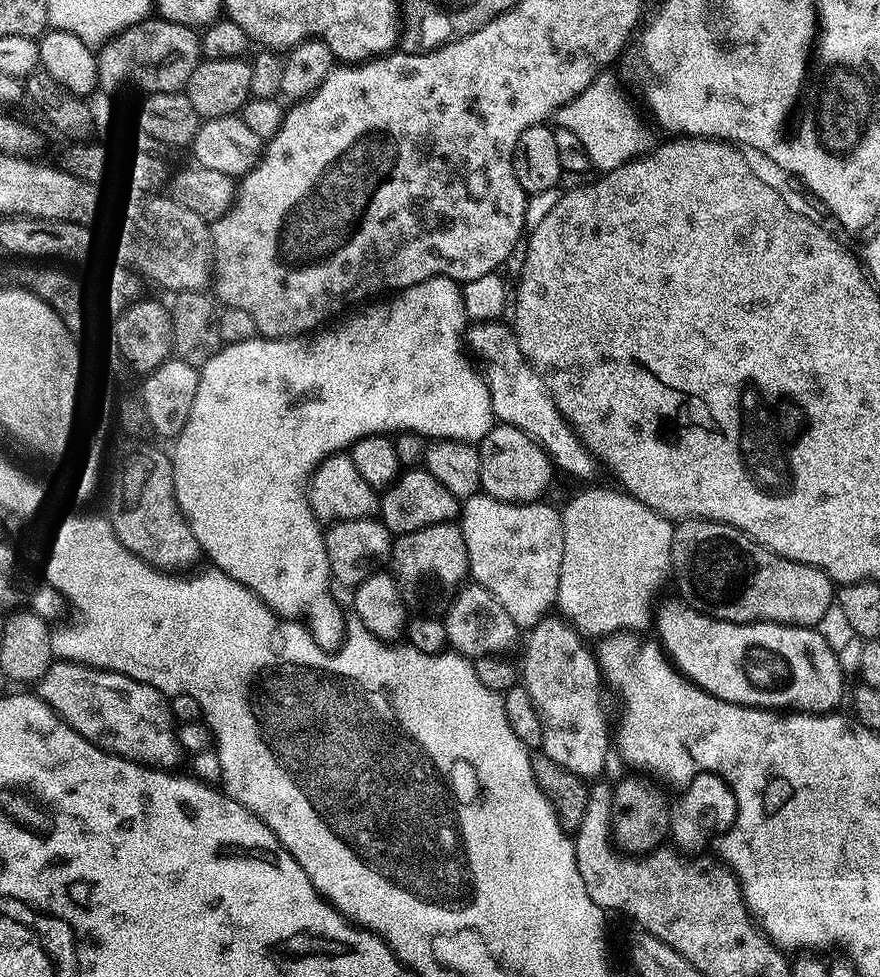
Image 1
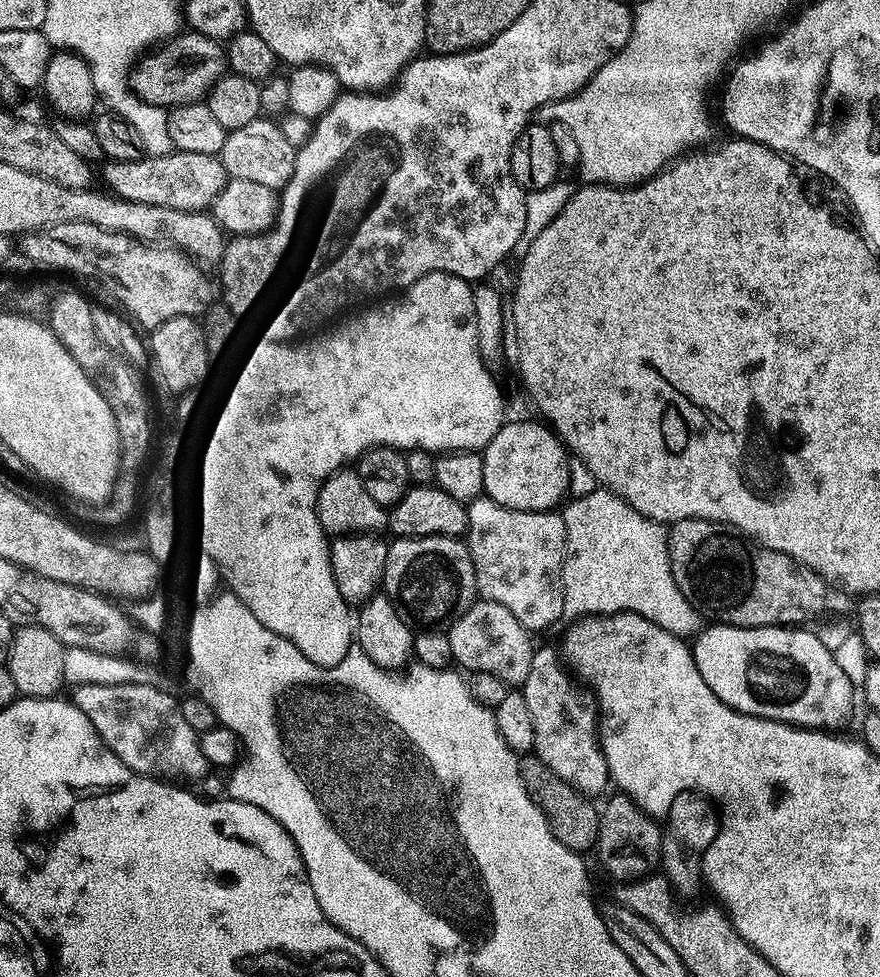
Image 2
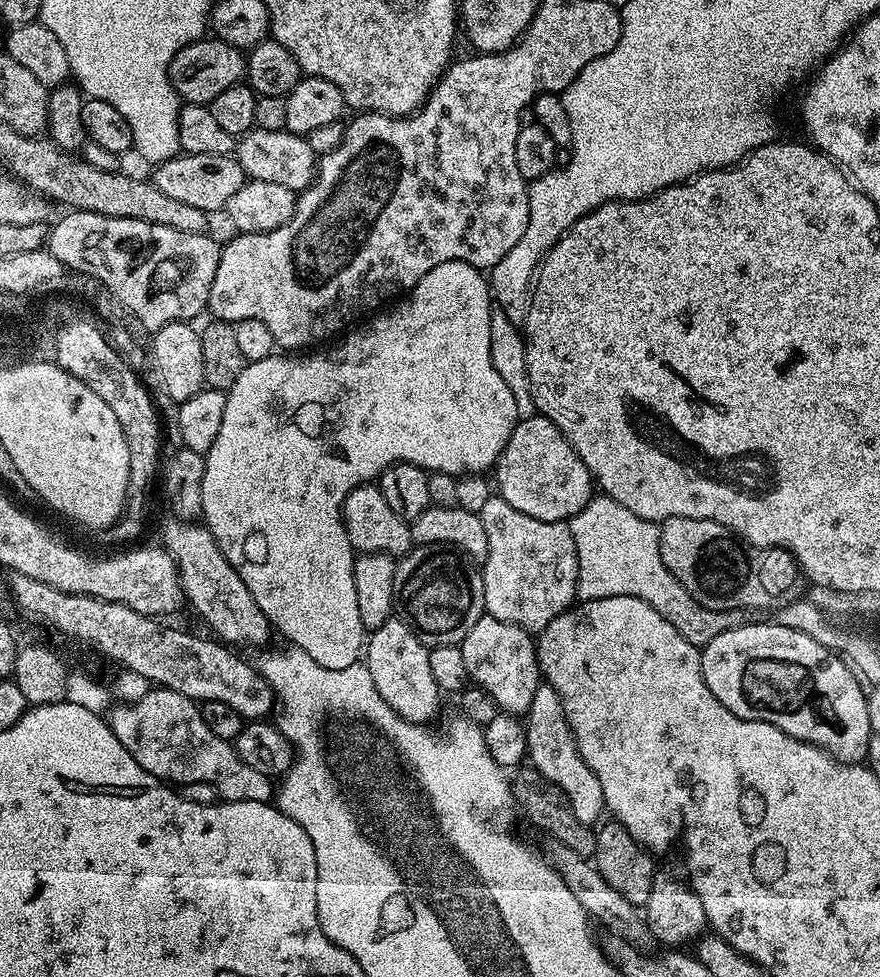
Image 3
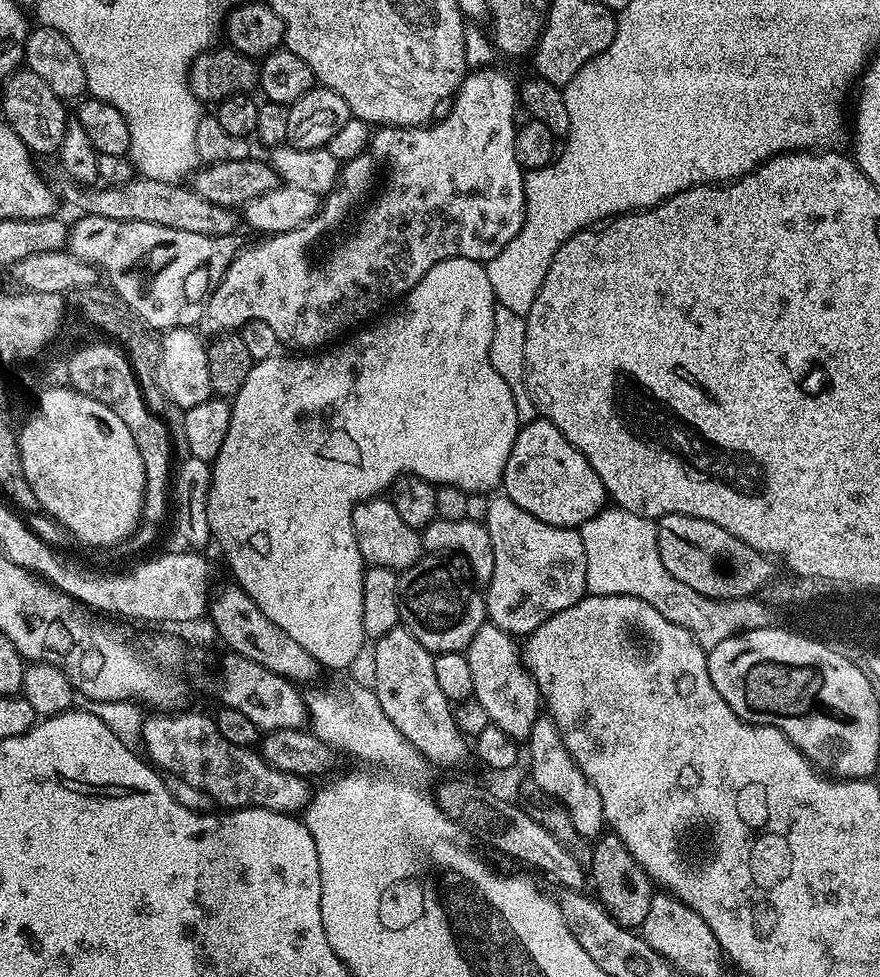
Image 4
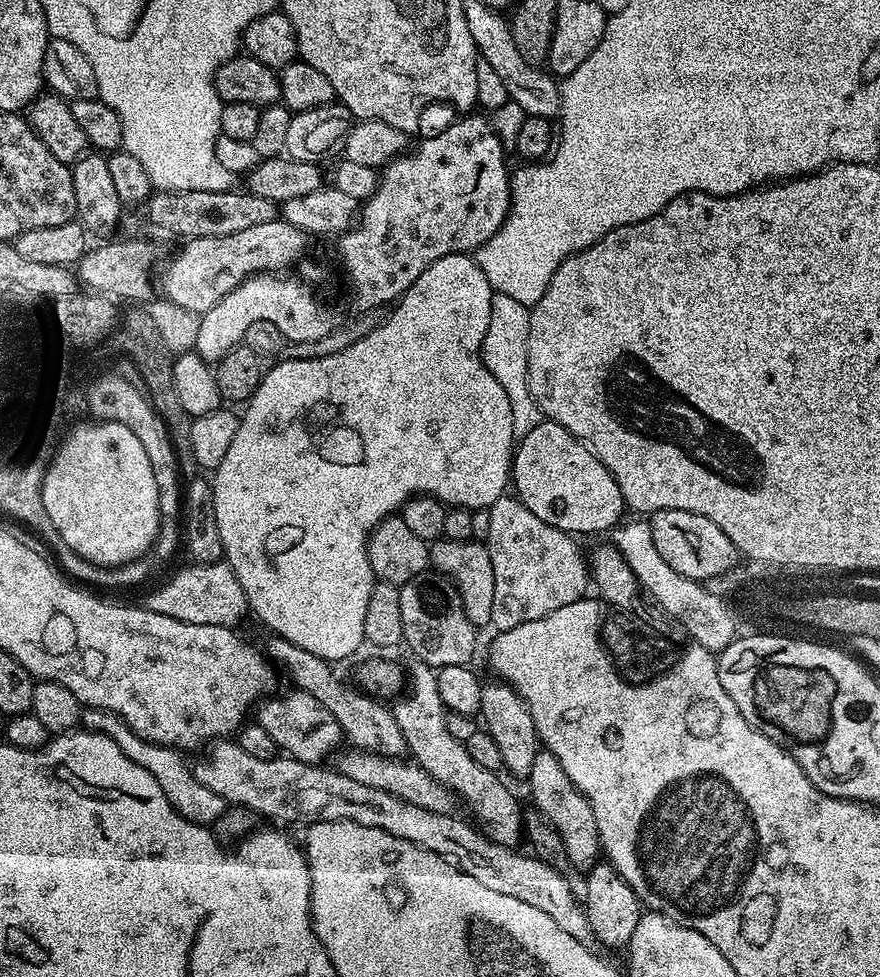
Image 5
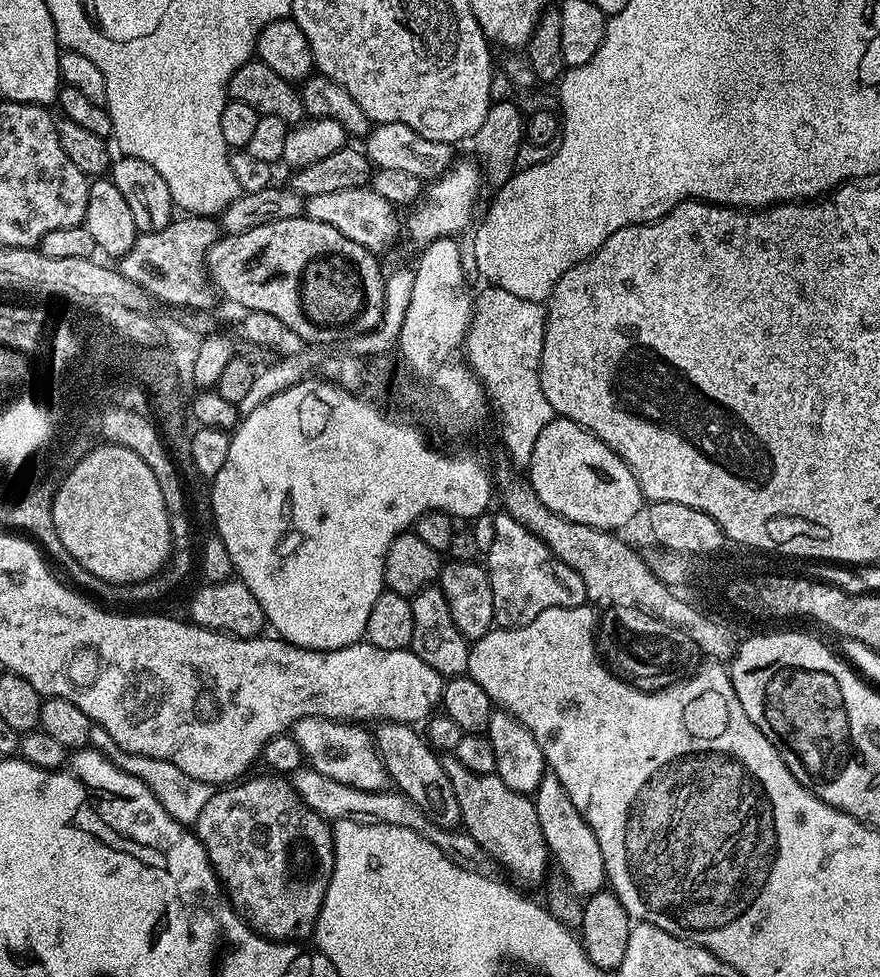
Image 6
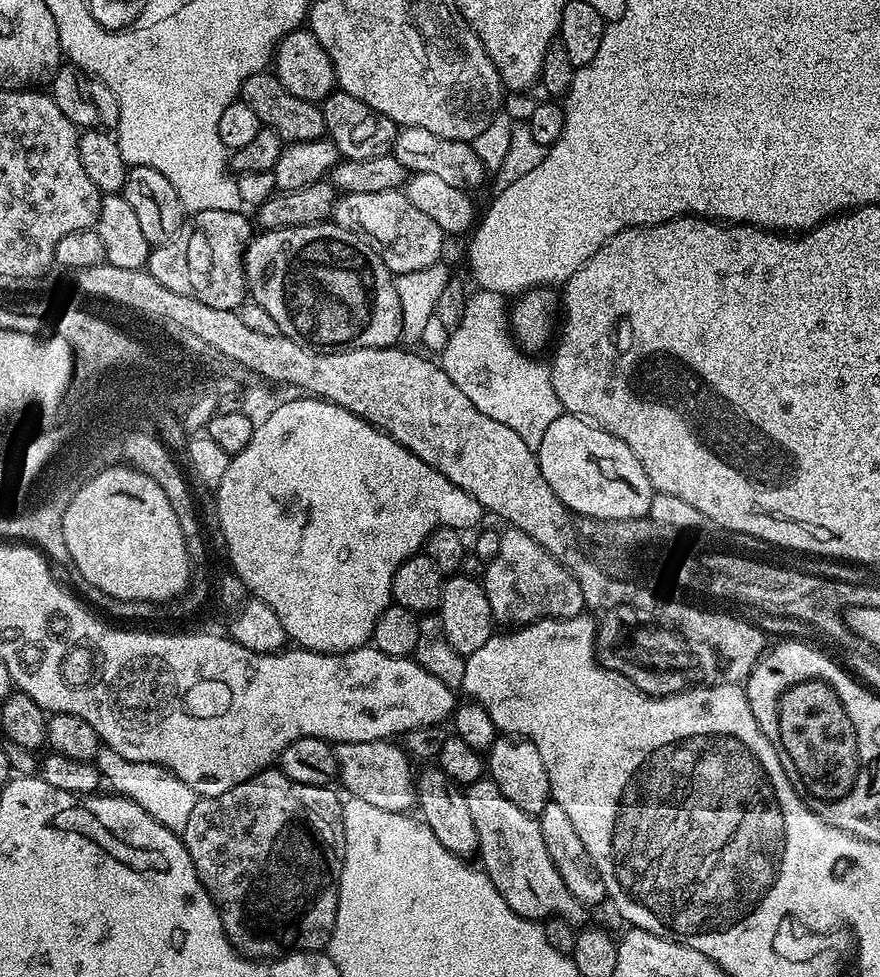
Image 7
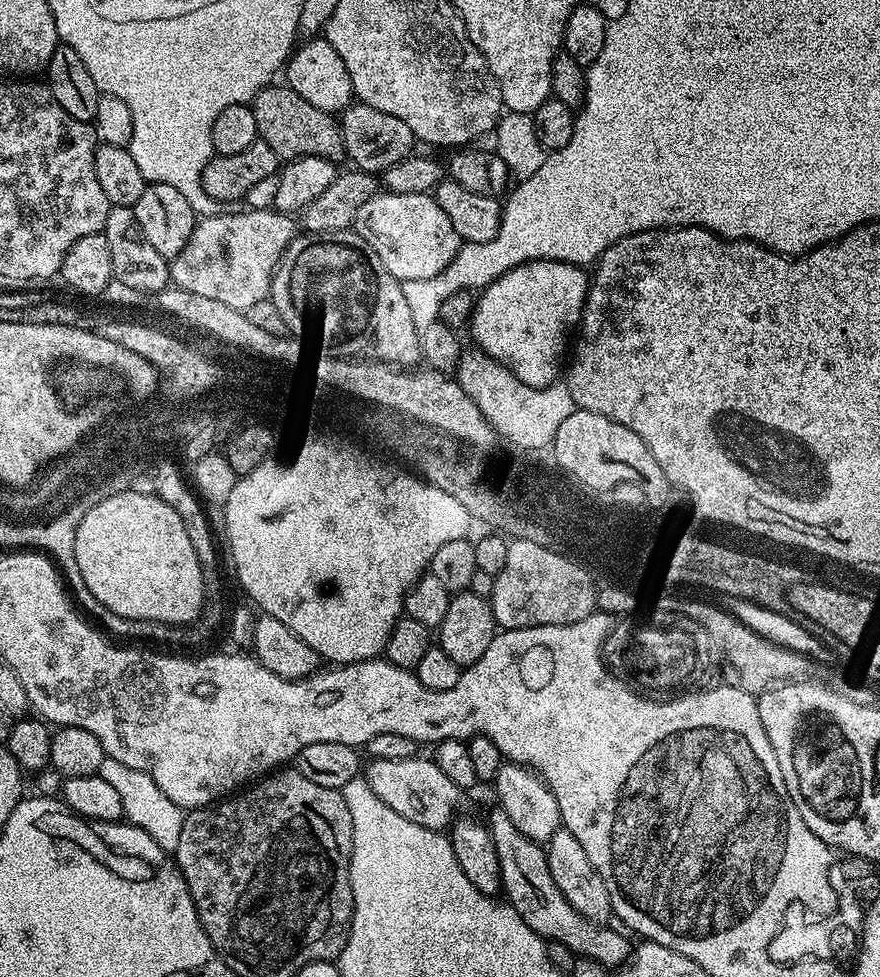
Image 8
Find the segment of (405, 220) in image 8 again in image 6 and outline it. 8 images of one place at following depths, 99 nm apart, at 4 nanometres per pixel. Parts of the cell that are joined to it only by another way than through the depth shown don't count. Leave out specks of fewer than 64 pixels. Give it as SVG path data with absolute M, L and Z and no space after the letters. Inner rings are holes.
M371 187L351 188L350 190L338 190L331 194L314 194L304 201L304 215L314 222L326 222L326 226L334 226L341 234L346 234L350 242L358 242L358 246L366 246L366 250L377 254L383 254L387 248L396 244L396 239L402 236L402 216L399 216L397 205L392 204L382 194L374 194Z

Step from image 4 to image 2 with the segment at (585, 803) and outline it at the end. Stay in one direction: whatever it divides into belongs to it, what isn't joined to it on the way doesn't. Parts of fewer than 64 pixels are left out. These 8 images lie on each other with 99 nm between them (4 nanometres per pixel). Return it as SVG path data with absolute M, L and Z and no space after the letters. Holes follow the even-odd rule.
M537 647L533 651L530 674L524 679L522 691L534 725L534 755L543 764L550 766L550 770L554 770L554 774L558 774L558 778L562 778L562 782L574 786L574 790L580 792L585 798L597 798L596 796L600 795L603 797L609 791L607 788L610 788L610 777L606 758L600 749L598 712L590 703L589 697L587 695L584 697L576 689L575 683L577 684L577 681L573 679L569 669L562 663L561 653L557 649L555 652L552 648Z

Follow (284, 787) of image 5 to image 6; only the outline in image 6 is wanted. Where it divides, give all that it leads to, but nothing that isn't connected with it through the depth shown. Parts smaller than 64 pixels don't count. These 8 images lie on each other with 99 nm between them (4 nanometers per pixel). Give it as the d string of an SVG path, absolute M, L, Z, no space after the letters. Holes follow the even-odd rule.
M302 766L291 773L290 787L299 796L300 800L310 810L329 822L337 820L353 820L359 824L385 824L391 828L405 828L414 830L418 835L425 836L438 850L442 850L455 864L462 866L467 872L474 872L478 876L492 876L494 862L470 838L470 834L463 830L440 828L425 814L410 797L399 790L385 790L371 792L358 790L354 786L346 786L342 782L334 782L334 778L326 778L326 774L318 774L313 768Z

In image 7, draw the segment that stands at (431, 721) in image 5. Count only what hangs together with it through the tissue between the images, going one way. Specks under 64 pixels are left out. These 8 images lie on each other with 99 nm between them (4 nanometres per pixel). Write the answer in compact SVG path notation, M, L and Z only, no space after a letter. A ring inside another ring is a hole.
M490 778L467 785L464 797L478 829L479 863L490 882L494 882L498 894L502 894L506 906L527 920L547 922L555 918L573 926L587 925L586 905L566 890L562 874L558 874L554 862L550 862L550 850L546 850L546 842L542 842L539 819L514 806Z

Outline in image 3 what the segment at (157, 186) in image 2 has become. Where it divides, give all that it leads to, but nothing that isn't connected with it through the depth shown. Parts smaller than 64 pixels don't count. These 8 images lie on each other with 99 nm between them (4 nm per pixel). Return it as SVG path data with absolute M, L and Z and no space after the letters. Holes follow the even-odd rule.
M184 152L163 160L151 169L151 184L158 186L162 194L175 198L178 202L187 202L189 206L198 206L205 214L213 214L227 209L230 198L242 190L246 175L235 155L219 156L218 154L190 154Z

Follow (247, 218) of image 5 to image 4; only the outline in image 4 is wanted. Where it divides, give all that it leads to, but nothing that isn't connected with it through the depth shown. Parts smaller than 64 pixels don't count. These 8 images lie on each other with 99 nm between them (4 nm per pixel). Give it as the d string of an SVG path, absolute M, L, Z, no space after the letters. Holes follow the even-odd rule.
M134 178L122 186L100 186L95 190L88 190L81 198L80 204L83 211L90 215L102 215L103 218L117 219L120 222L148 222L156 223L158 226L172 227L174 230L186 230L193 234L206 234L207 236L230 236L237 230L238 216L235 211L226 206L220 206L218 202L210 202L210 198L202 198L202 194L196 192L195 187L187 183L162 182L161 180L145 180Z

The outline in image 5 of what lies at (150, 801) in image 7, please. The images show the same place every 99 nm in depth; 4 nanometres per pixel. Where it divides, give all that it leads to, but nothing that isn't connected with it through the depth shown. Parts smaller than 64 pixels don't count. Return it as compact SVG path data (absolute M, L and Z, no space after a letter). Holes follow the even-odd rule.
M84 708L80 714L80 724L89 732L101 732L106 734L106 738L111 740L122 749L122 754L130 758L130 762L142 766L149 774L154 774L154 782L162 786L162 794L174 806L174 810L185 820L192 820L196 824L212 826L217 823L222 812L222 804L219 799L213 797L212 792L198 778L194 778L191 767L180 758L181 753L174 748L167 748L165 744L150 744L147 740L138 738L122 718L118 718L114 713L107 712L101 708Z

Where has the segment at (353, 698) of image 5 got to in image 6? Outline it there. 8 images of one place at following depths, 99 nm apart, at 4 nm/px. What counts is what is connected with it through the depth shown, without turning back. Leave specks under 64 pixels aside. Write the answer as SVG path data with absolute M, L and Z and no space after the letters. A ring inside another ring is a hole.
M380 722L375 725L374 743L382 762L388 771L389 781L403 792L440 828L455 829L460 824L460 807L450 778L443 768L443 761L427 744L423 735L410 724L389 724Z

